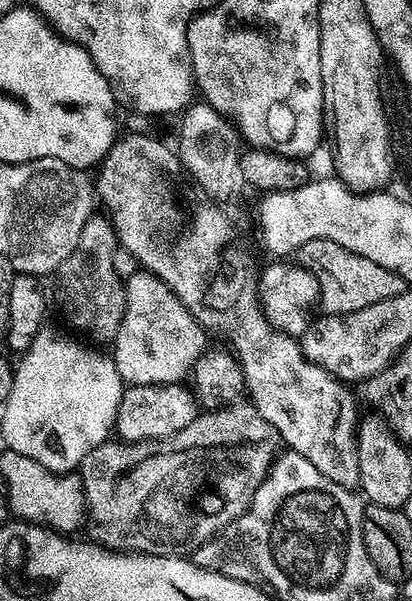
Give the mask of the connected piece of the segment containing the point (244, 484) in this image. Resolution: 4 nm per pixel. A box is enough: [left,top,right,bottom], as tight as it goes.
[80,440,278,558]

